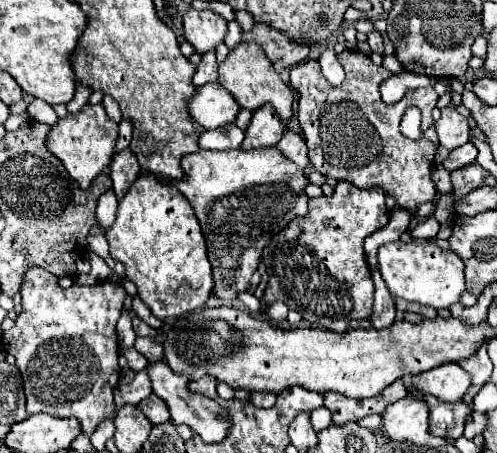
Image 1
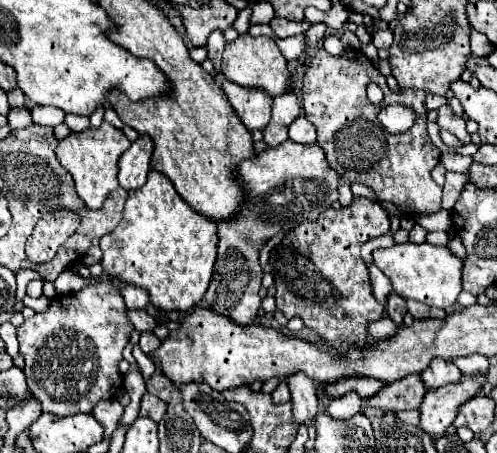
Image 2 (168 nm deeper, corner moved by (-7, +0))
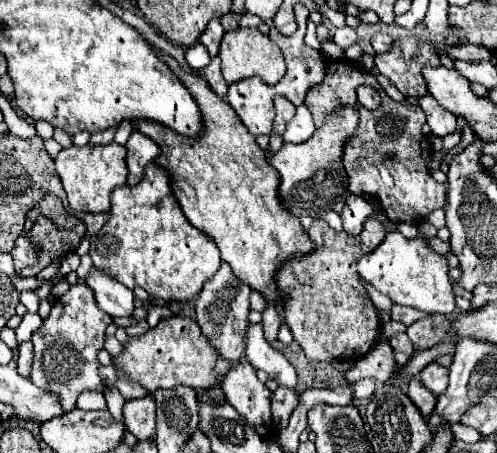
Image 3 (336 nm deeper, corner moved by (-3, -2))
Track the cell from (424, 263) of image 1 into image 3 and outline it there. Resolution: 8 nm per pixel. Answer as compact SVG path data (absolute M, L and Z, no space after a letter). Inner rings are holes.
M388 231L384 241L372 253L358 259L358 275L374 289L388 295L396 305L414 307L430 315L450 315L456 309L448 261L444 255L432 251L422 237L406 239L400 231Z

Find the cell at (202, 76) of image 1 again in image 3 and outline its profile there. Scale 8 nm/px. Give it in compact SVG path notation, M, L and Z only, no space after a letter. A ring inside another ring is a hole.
M212 19L212 23L208 23L208 31L204 31L204 35L200 35L200 43L204 43L210 51L210 55L218 55L218 47L222 41L224 29L220 25L220 19Z

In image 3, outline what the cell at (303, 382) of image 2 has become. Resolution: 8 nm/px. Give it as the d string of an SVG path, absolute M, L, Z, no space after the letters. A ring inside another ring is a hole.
M248 325L244 355L248 355L248 361L256 367L266 371L272 379L276 379L282 387L296 389L296 371L288 363L288 359L276 351L272 345L264 341L262 325Z

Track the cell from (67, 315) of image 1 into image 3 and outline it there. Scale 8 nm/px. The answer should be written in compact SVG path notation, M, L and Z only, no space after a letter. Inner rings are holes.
M83 283L70 286L64 294L64 301L54 301L52 311L44 325L34 331L34 367L32 383L42 389L54 391L60 395L66 411L72 411L78 395L84 389L102 391L102 379L98 375L98 351L104 347L106 327L112 323L112 317L98 309L92 290Z

